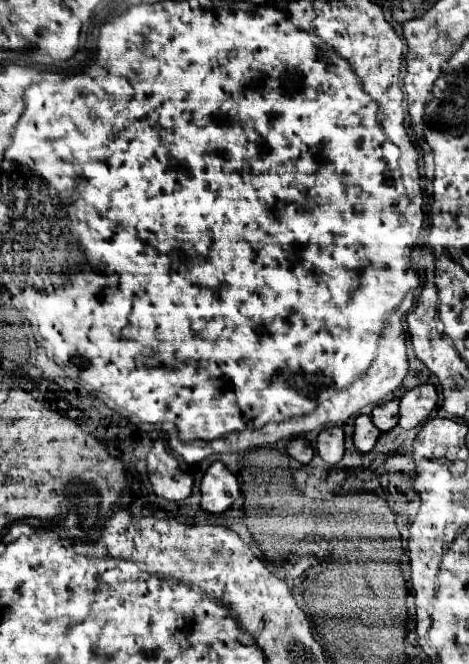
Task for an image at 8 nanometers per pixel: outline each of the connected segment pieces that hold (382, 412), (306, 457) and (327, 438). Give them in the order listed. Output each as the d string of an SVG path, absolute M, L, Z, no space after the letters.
M389 400L381 406L375 406L371 418L373 418L373 424L381 432L387 432L387 430L395 428L397 422L399 422L399 400Z
M293 438L287 442L287 454L299 460L301 464L309 464L313 458L313 446L305 438Z
M329 426L319 432L317 436L317 454L327 462L327 464L337 464L343 458L345 446L343 446L343 428L339 426Z

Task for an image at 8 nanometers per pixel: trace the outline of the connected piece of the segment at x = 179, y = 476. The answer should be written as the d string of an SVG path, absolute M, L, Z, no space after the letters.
M159 438L147 454L147 472L157 496L167 500L183 500L193 490L193 476L179 468L179 462Z

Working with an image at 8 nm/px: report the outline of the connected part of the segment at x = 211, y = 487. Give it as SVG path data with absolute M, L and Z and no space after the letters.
M213 462L201 480L201 494L201 508L211 514L221 514L239 498L237 478L223 462Z

